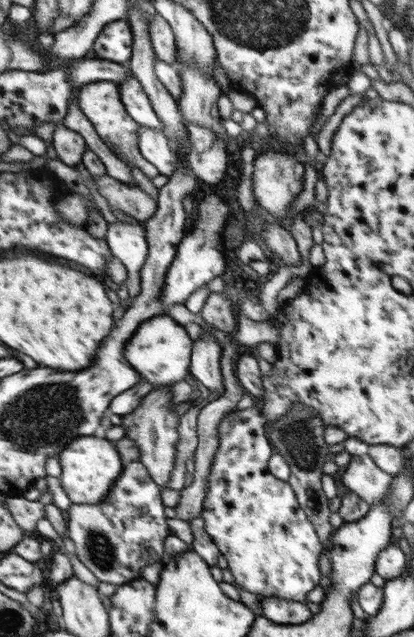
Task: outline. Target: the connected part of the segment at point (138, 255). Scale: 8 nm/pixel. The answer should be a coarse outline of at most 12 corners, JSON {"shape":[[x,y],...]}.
{"shape":[[143,223],[108,224],[104,239],[126,269],[127,300],[140,291],[148,249]]}

